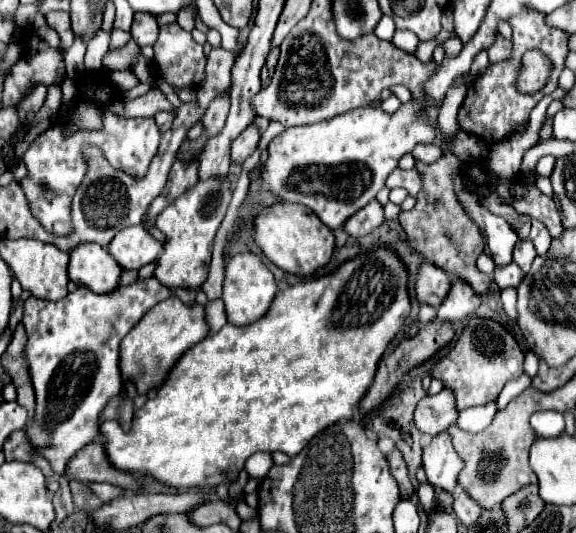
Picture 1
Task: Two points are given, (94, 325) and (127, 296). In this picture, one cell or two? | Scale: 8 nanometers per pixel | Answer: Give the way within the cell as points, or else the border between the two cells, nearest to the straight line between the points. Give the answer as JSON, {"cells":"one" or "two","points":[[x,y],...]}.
{"cells":"one","points":[[106,310]]}

